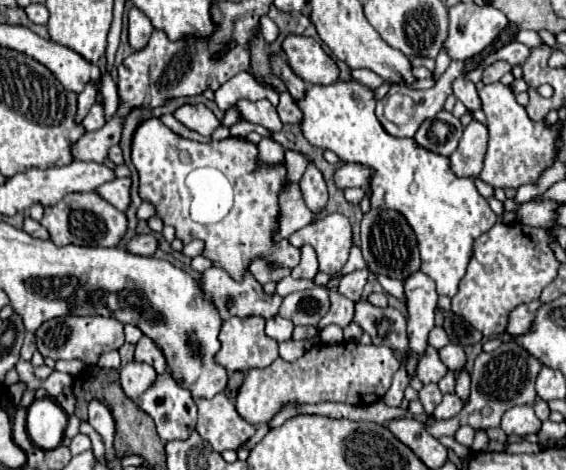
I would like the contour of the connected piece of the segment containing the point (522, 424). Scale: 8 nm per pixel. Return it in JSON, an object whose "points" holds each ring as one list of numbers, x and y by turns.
{"points":[[517,405,509,411,503,413,501,419,501,429,507,435,517,435,517,437,525,437,531,433,537,433,541,429,541,421,535,415,531,405]]}

